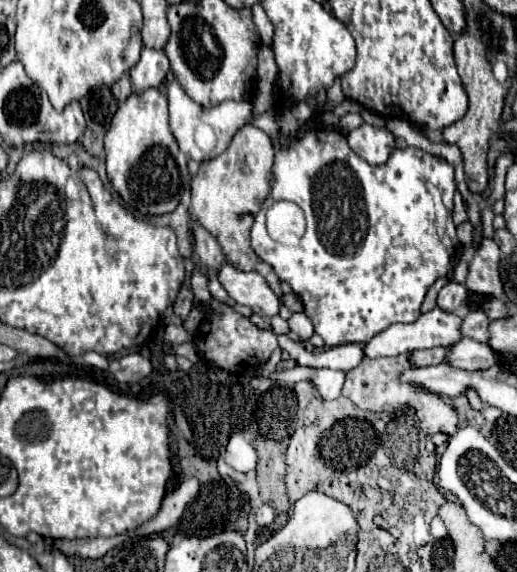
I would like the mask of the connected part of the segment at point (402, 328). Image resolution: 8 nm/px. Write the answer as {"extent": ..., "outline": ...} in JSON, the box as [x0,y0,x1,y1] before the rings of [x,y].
{"extent":[365,308,461,358],"outline":[[[433,308],[427,314],[421,314],[413,324],[393,324],[385,332],[377,334],[365,348],[365,356],[369,358],[383,358],[383,356],[399,356],[405,352],[415,352],[415,350],[427,350],[435,346],[445,346],[449,348],[451,344],[457,344],[461,338],[461,318],[451,312],[443,312],[441,308]]]}

